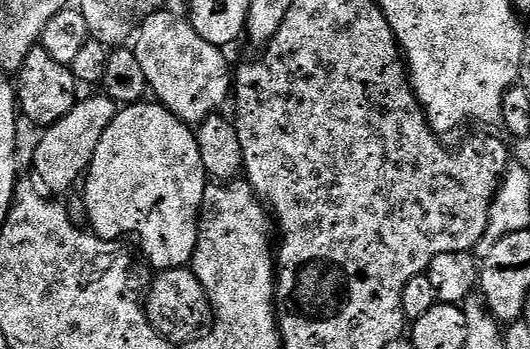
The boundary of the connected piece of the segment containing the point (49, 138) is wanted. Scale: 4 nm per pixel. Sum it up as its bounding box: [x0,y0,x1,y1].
[34,92,119,191]

